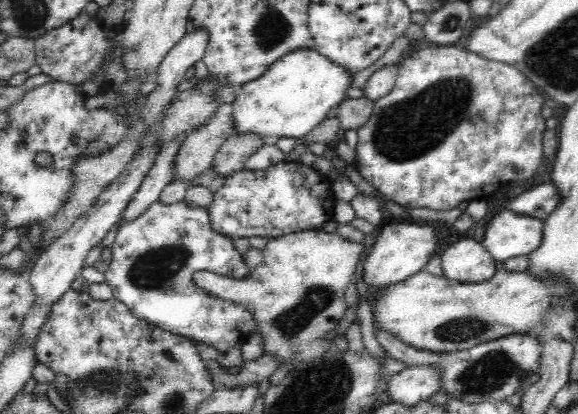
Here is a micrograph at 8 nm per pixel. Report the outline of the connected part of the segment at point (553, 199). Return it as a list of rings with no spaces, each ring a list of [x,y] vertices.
[[[553,183],[535,186],[533,190],[523,190],[523,194],[518,192],[509,199],[507,209],[514,213],[531,216],[544,220],[557,208],[561,200],[561,193],[557,193],[557,187]]]

